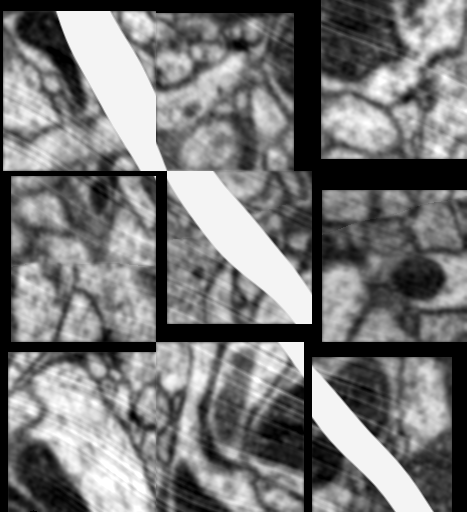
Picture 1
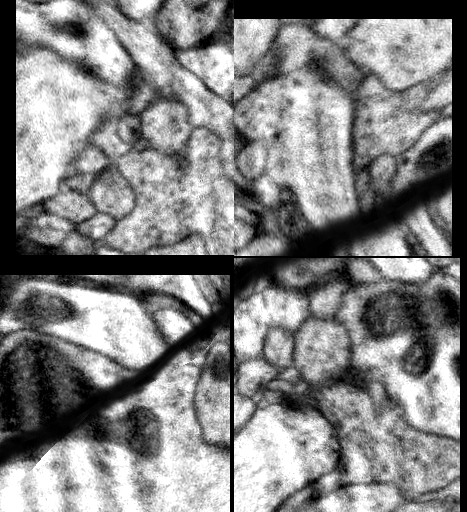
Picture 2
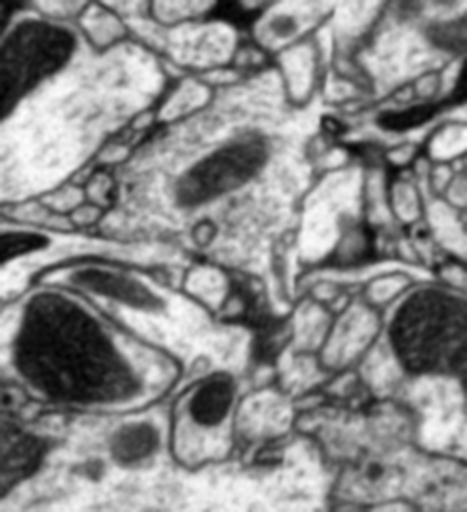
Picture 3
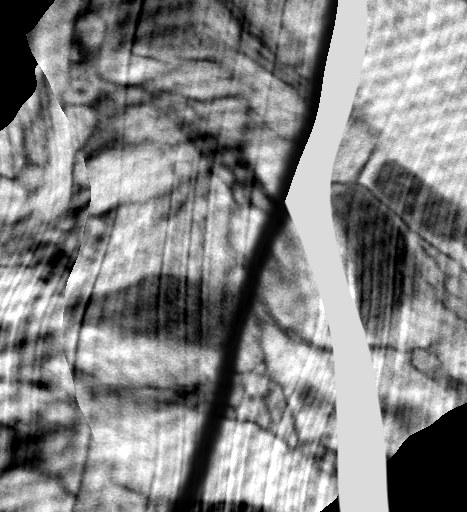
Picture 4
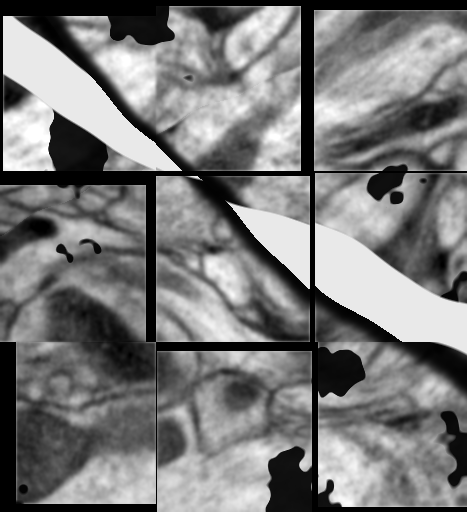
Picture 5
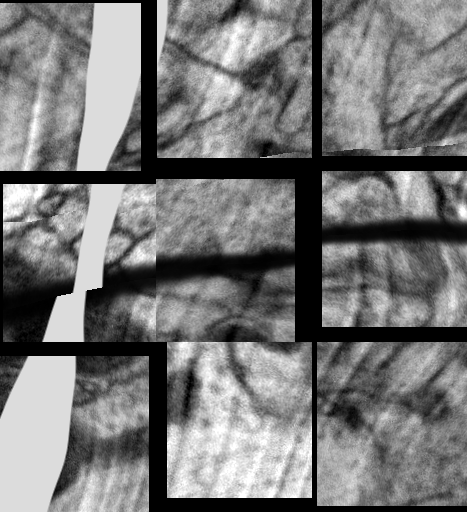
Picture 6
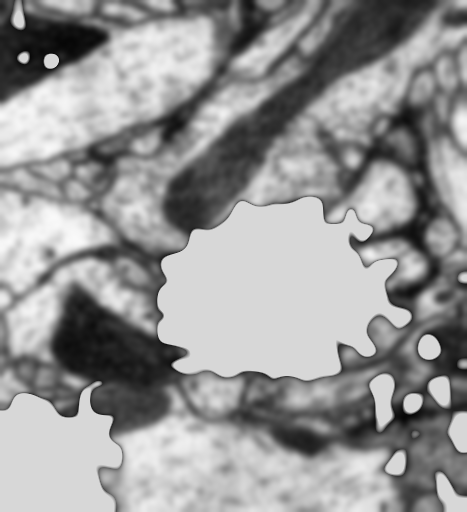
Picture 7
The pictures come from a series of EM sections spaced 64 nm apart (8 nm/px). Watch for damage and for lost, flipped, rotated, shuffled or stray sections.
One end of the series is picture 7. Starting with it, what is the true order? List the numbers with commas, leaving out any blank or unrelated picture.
7, 4, 5, 3, 1, 6, 2

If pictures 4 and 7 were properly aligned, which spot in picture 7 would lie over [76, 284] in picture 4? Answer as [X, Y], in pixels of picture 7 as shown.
[303, 121]

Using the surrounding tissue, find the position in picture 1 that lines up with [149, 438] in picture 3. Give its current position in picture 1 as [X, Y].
[456, 332]

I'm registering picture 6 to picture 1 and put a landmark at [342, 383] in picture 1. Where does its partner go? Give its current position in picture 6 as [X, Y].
[129, 323]

